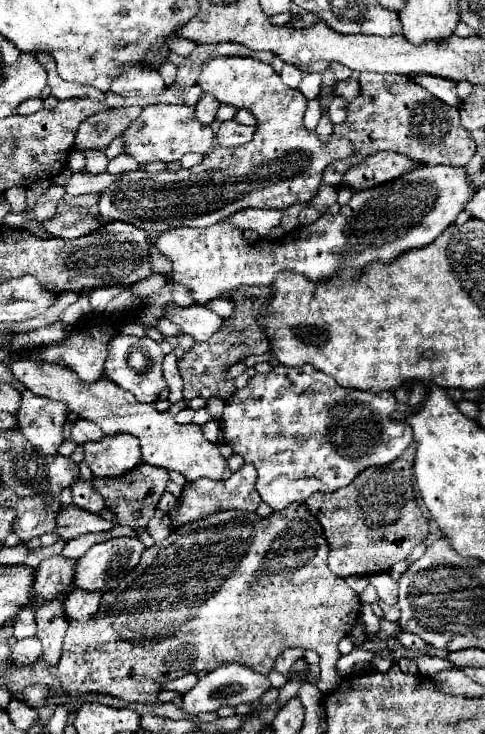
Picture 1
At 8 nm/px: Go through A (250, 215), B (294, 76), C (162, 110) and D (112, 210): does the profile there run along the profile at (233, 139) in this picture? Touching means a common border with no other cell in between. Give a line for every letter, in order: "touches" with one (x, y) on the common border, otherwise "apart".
A: apart
B: apart
C: touches (214, 136)
D: touches (240, 145)

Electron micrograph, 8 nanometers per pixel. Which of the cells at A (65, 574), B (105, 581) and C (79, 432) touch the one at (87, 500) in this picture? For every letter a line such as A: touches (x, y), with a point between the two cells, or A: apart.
A: apart
B: apart
C: apart

